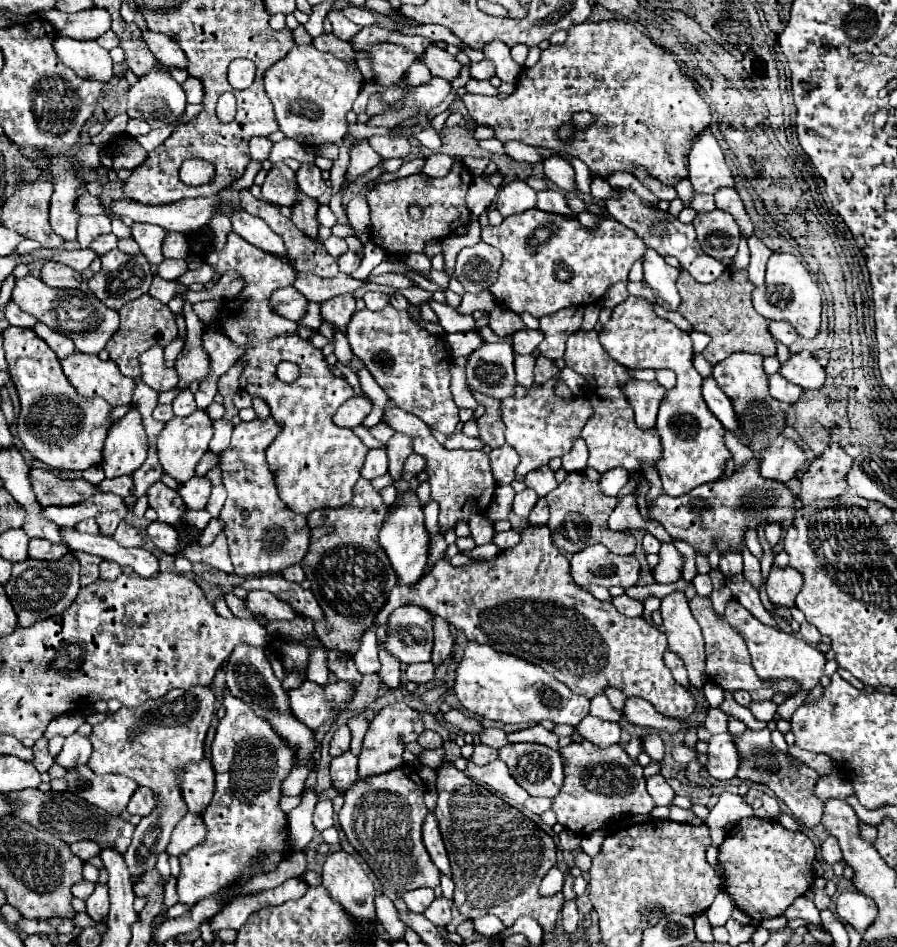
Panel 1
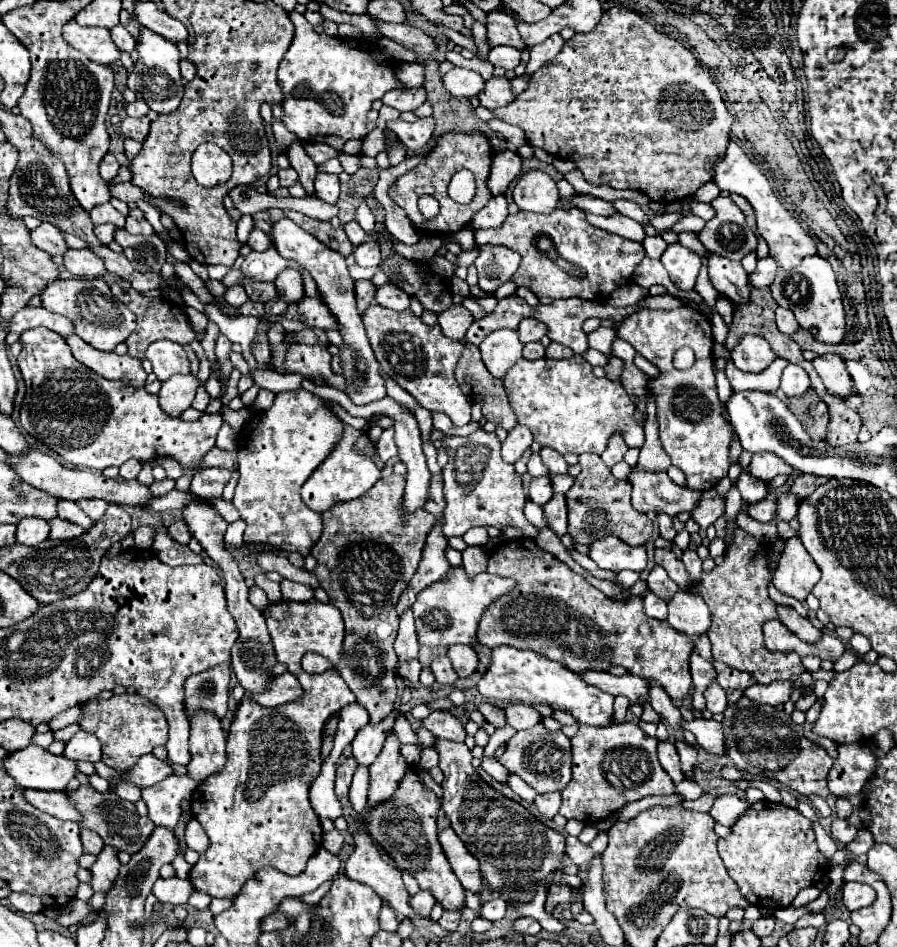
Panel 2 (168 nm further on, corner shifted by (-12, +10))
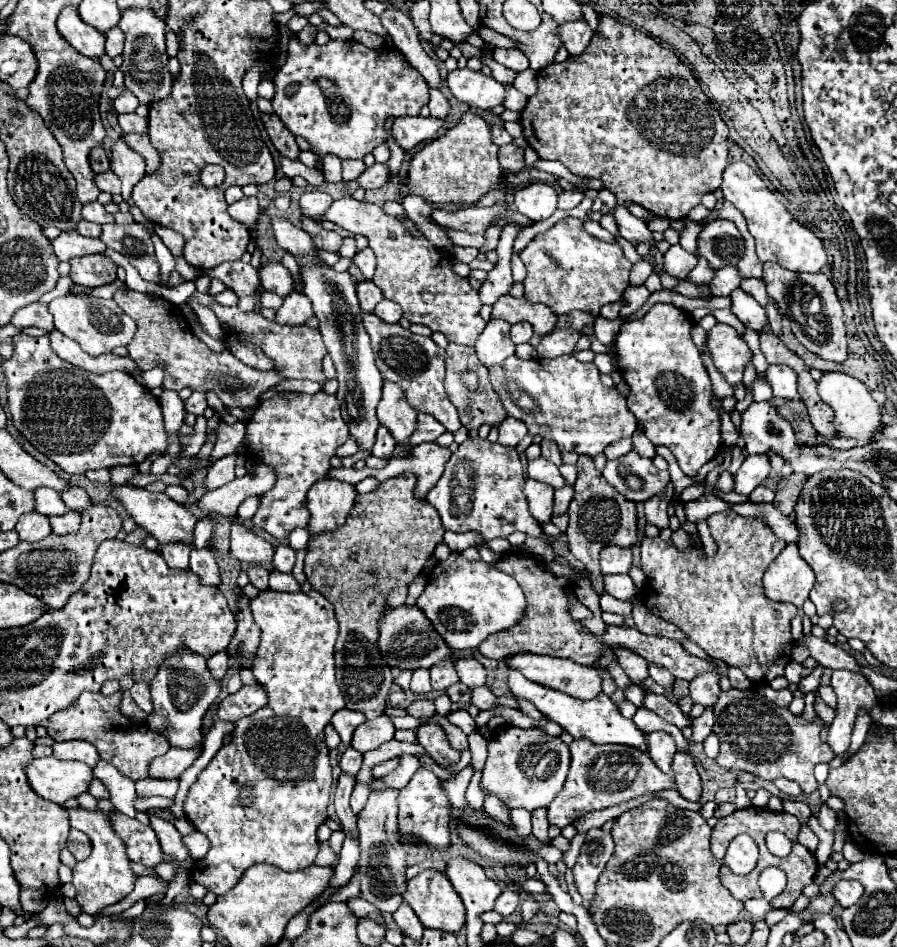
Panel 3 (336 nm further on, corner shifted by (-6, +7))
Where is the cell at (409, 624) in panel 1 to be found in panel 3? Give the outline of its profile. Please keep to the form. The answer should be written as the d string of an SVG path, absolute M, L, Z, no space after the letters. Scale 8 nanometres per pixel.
M452 552L448 560L436 564L416 604L424 616L428 616L436 632L440 632L448 648L466 650L476 648L488 634L516 624L524 612L524 594L512 576L486 562L468 562Z

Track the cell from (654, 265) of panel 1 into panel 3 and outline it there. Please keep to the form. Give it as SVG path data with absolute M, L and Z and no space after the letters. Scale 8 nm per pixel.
M674 244L664 254L664 264L662 266L670 276L674 276L678 280L684 280L688 276L688 272L696 266L696 258L690 252L686 252L680 244Z

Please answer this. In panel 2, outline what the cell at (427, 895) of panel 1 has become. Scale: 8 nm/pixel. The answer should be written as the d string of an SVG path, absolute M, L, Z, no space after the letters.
M418 891L416 895L410 897L410 907L412 907L414 913L416 913L418 917L422 917L422 919L426 919L426 917L430 915L434 903L436 903L434 897L430 897L430 893L426 893L426 891Z

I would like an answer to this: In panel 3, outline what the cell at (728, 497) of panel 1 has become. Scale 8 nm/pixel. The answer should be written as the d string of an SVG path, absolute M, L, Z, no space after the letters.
M634 450L606 462L602 476L632 502L646 502L652 496L662 496L670 484L668 470L658 470L650 458L638 456Z

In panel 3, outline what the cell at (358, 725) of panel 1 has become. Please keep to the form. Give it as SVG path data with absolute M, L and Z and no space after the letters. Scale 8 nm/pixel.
M406 472L396 478L388 478L374 492L358 494L354 508L348 520L344 522L344 526L340 526L340 530L314 534L310 536L306 546L306 560L304 560L306 578L312 584L312 588L320 592L334 606L338 622L340 622L340 634L336 644L338 686L344 694L346 706L352 710L364 712L368 718L376 718L384 714L386 698L392 686L390 668L388 664L384 664L384 658L380 656L380 648L376 648L380 616L384 616L386 602L392 596L396 596L396 606L402 606L406 602L408 586L422 572L426 558L442 542L442 534L444 534L436 508L430 506L426 500L416 500L414 486L416 486L416 476Z

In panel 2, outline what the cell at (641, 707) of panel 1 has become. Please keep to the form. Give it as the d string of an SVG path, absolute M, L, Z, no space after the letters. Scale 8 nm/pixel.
M586 669L584 673L580 673L580 679L588 685L594 685L610 695L626 695L630 699L630 703L646 703L648 701L648 681L636 675L624 675L624 677L614 677L606 671L594 671L594 669Z

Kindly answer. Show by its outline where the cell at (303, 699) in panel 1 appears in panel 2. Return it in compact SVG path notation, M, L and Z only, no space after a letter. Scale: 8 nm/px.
M282 673L274 677L262 693L250 695L250 699L262 707L278 707L286 701L296 701L300 695L302 687L298 685L298 679L292 673Z

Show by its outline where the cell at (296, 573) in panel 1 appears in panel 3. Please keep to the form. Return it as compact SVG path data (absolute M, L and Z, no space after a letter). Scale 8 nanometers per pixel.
M278 546L274 554L274 568L280 572L292 572L296 560L296 552L290 546Z

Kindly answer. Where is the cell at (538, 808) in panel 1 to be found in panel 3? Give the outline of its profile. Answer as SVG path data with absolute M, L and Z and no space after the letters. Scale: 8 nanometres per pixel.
M536 808L536 812L532 812L532 834L540 840L548 840L548 820L546 820L546 810L544 808Z

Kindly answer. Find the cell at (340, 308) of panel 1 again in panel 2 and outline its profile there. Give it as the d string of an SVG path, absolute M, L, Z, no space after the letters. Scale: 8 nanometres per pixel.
M356 281L356 301L360 313L374 303L374 293L376 293L376 285L372 281Z

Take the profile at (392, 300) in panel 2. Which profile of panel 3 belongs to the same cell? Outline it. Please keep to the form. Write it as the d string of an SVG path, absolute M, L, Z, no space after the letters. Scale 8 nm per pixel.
M380 300L378 306L374 308L374 314L378 318L382 318L384 322L398 322L402 318L402 312L400 312L400 304L396 304L394 300Z

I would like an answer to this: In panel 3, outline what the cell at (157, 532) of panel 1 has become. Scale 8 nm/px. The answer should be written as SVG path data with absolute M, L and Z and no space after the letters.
M172 542L172 544L162 544L160 554L164 556L164 560L168 562L170 568L188 568L188 556L190 556L190 546L180 544L180 542Z

